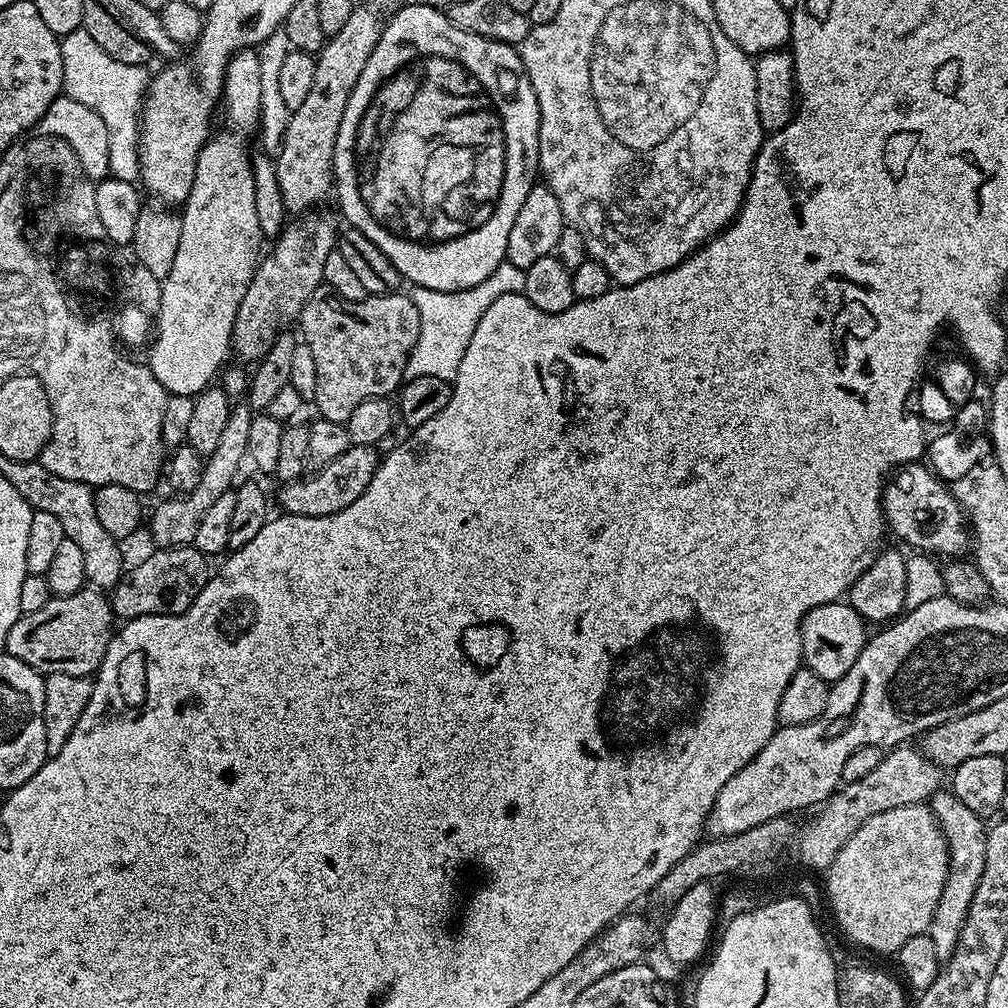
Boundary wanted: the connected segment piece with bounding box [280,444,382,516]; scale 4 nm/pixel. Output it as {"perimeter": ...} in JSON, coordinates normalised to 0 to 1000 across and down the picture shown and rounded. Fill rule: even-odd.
{"perimeter":[[[350,440],[343,450],[335,450],[331,458],[313,465],[305,474],[283,479],[278,488],[278,500],[282,503],[279,505],[288,512],[322,512],[343,506],[343,502],[347,502],[347,498],[367,482],[379,455],[378,449],[373,447],[372,443],[364,440]]]}

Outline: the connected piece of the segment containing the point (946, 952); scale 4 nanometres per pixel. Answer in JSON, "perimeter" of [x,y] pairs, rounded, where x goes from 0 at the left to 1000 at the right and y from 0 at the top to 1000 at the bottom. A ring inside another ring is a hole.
{"perimeter":[[[943,784],[928,786],[923,801],[938,831],[940,870],[938,879],[935,879],[935,891],[931,891],[931,899],[927,903],[927,911],[919,928],[923,931],[923,935],[927,935],[927,942],[933,953],[939,954],[950,938],[950,931],[954,927],[962,895],[966,895],[966,883],[970,883],[970,875],[974,871],[974,859],[978,859],[980,821],[977,811],[966,808],[966,804],[961,804]]]}

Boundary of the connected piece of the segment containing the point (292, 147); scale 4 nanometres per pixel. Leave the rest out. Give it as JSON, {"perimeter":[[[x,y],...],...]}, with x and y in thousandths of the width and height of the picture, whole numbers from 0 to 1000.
{"perimeter":[[[361,2],[354,3],[351,14],[347,14],[347,22],[343,22],[335,34],[324,37],[313,56],[308,93],[304,93],[300,105],[287,114],[282,140],[272,155],[276,185],[287,211],[305,211],[317,204],[313,202],[319,201],[330,189],[329,154],[335,137],[335,125],[343,113],[345,93],[351,89],[371,46],[375,46],[381,25],[375,9]]]}

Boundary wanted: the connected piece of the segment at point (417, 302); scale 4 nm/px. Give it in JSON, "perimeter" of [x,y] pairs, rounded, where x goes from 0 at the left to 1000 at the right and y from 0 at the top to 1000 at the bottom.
{"perimeter":[[[501,260],[494,264],[494,268],[490,268],[490,272],[486,272],[486,276],[482,276],[482,280],[474,280],[474,284],[466,284],[462,288],[447,291],[446,298],[452,301],[449,306],[437,302],[437,298],[440,298],[442,294],[438,288],[410,285],[407,293],[411,304],[415,304],[417,326],[415,339],[401,368],[402,374],[410,377],[426,373],[445,379],[451,378],[454,363],[458,363],[458,351],[462,351],[462,343],[466,343],[466,335],[470,335],[474,319],[478,319],[478,312],[482,312],[482,308],[486,308],[486,304],[494,296],[498,296],[498,292],[519,290],[521,284],[520,267]]]}

